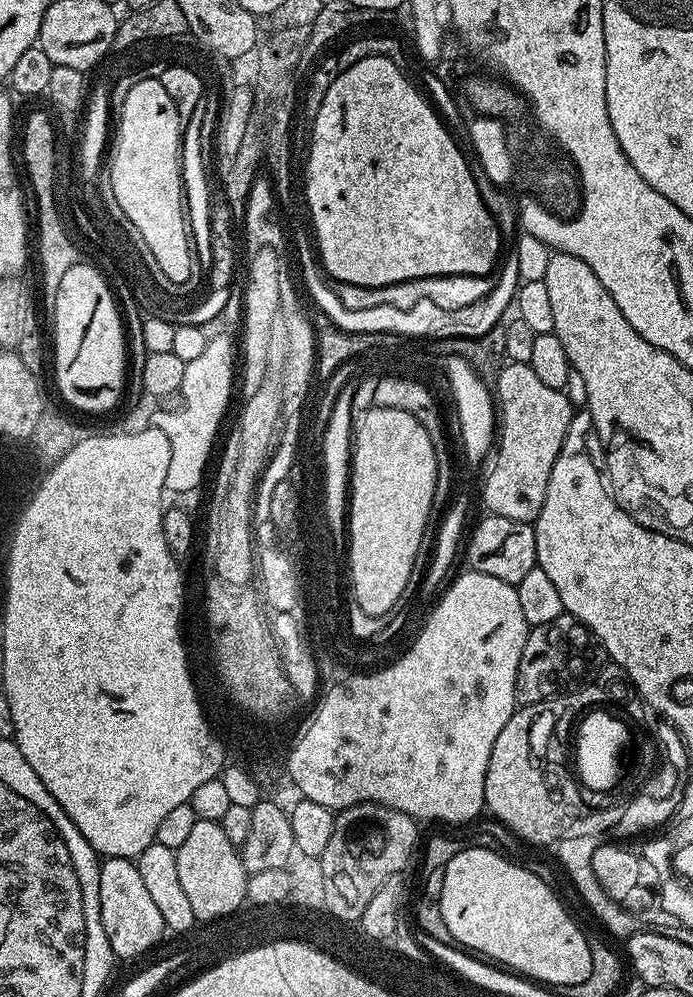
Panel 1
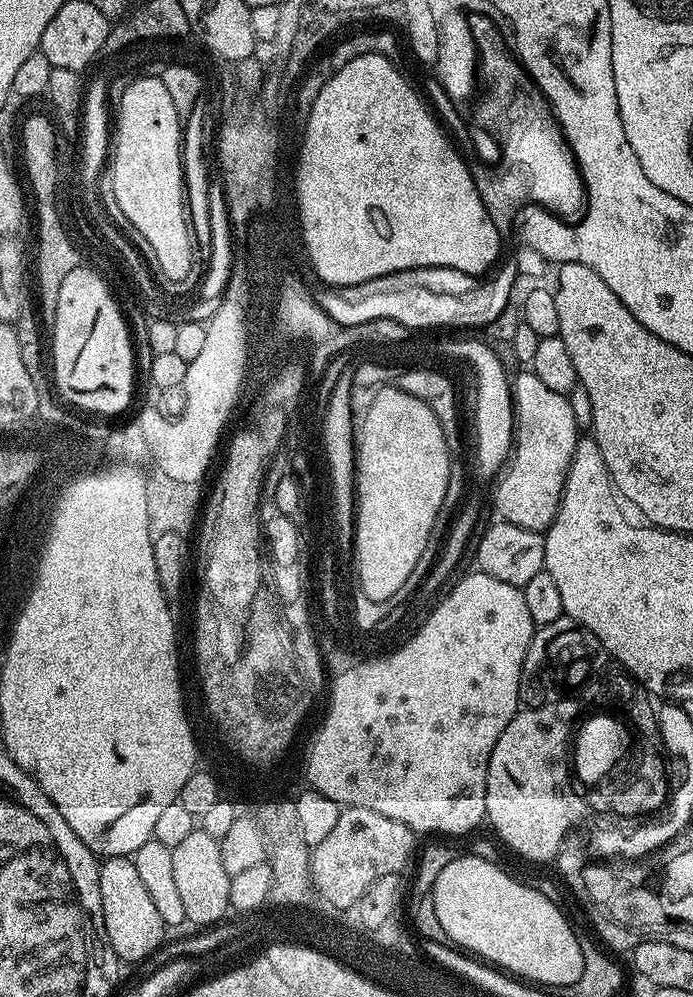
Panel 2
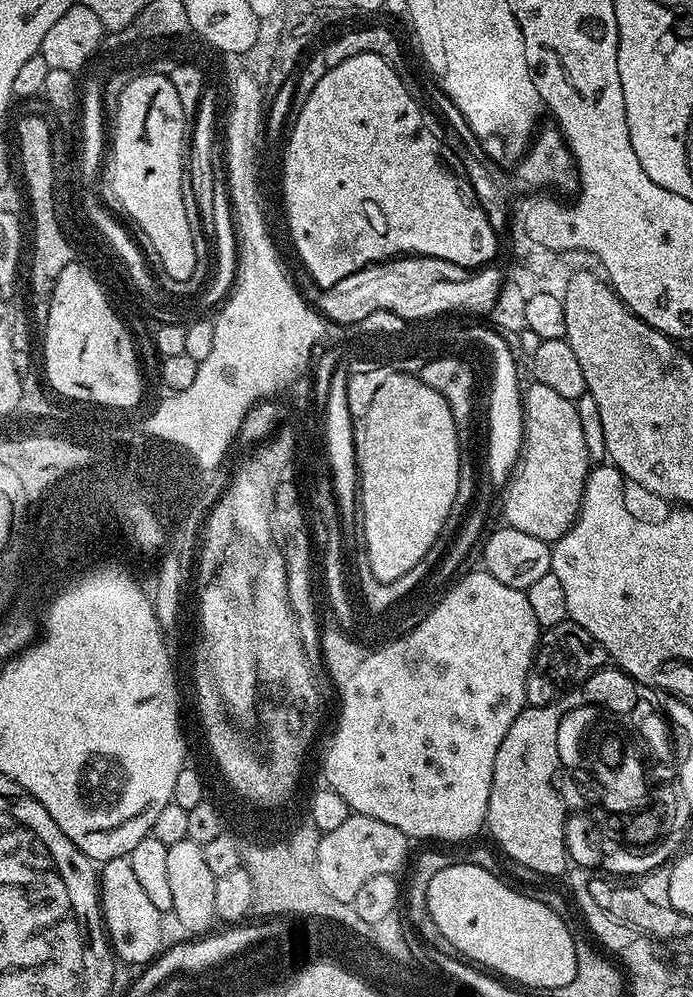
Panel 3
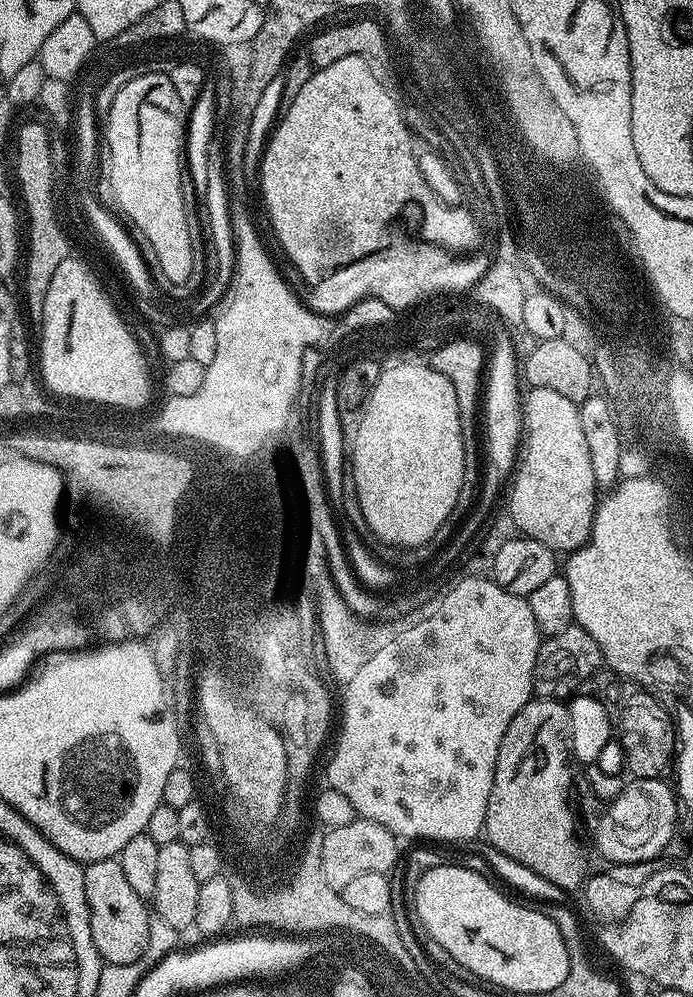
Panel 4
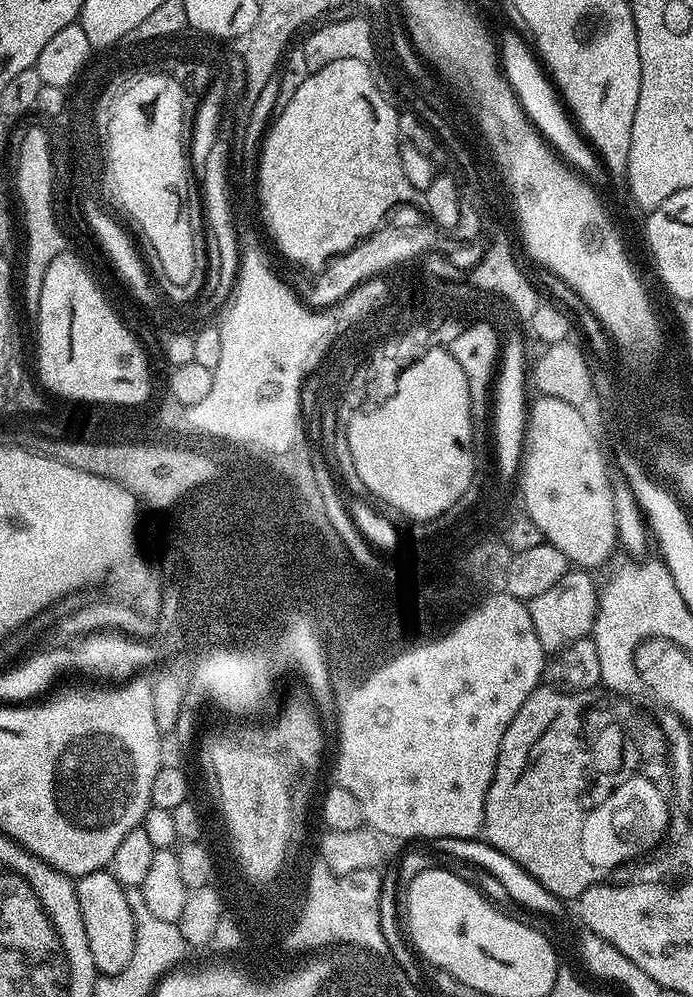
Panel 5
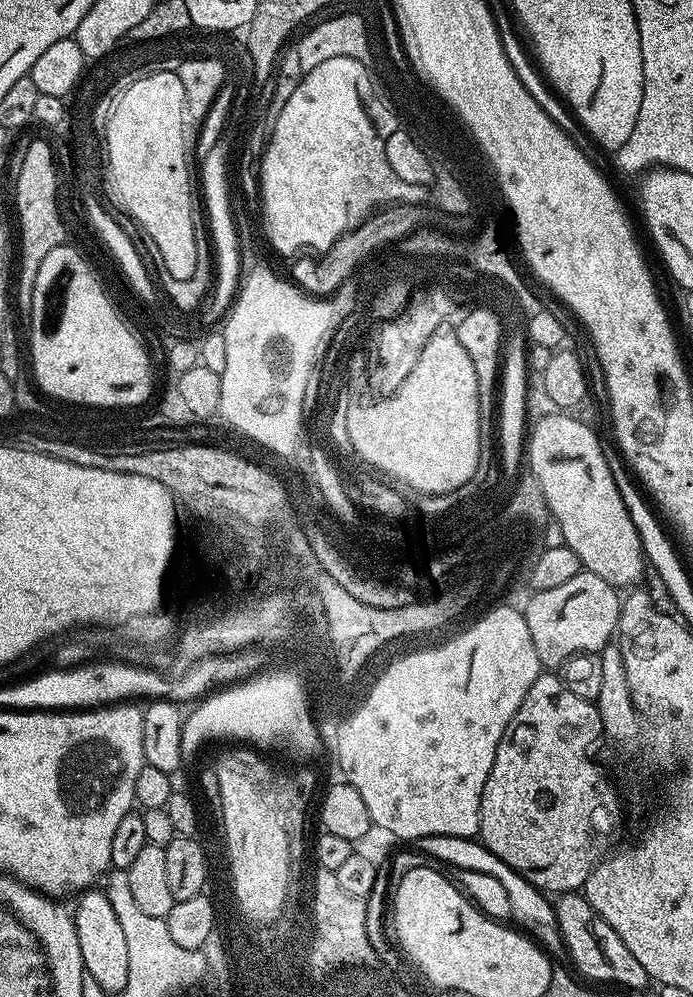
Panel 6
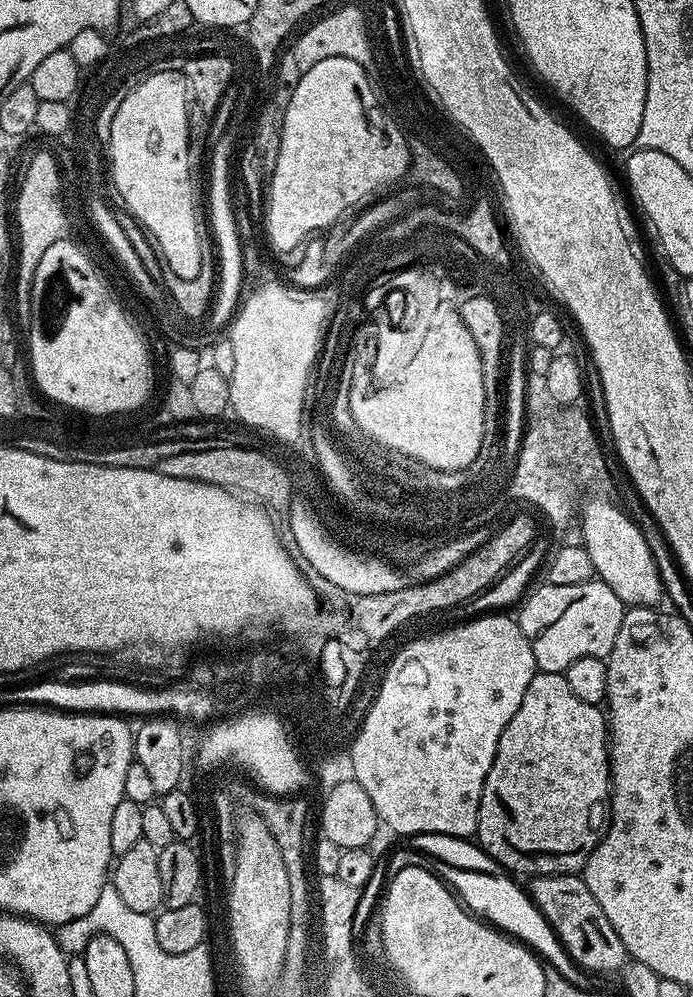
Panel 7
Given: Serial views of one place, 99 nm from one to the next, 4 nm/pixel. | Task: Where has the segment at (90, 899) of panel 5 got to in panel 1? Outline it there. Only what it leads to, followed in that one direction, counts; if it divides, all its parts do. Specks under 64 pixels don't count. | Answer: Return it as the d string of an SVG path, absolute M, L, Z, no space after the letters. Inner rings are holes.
M109 856L100 865L100 881L98 882L98 894L100 895L100 913L102 914L102 926L106 930L106 938L112 947L113 957L124 960L132 960L143 952L148 952L160 940L160 935L165 935L166 929L162 922L162 914L158 906L152 900L151 895L142 883L142 874L138 874L135 863L127 856Z

